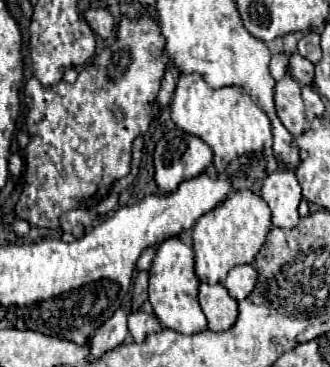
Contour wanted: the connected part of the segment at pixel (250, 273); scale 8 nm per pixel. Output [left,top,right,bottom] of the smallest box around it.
[224,265,256,301]

